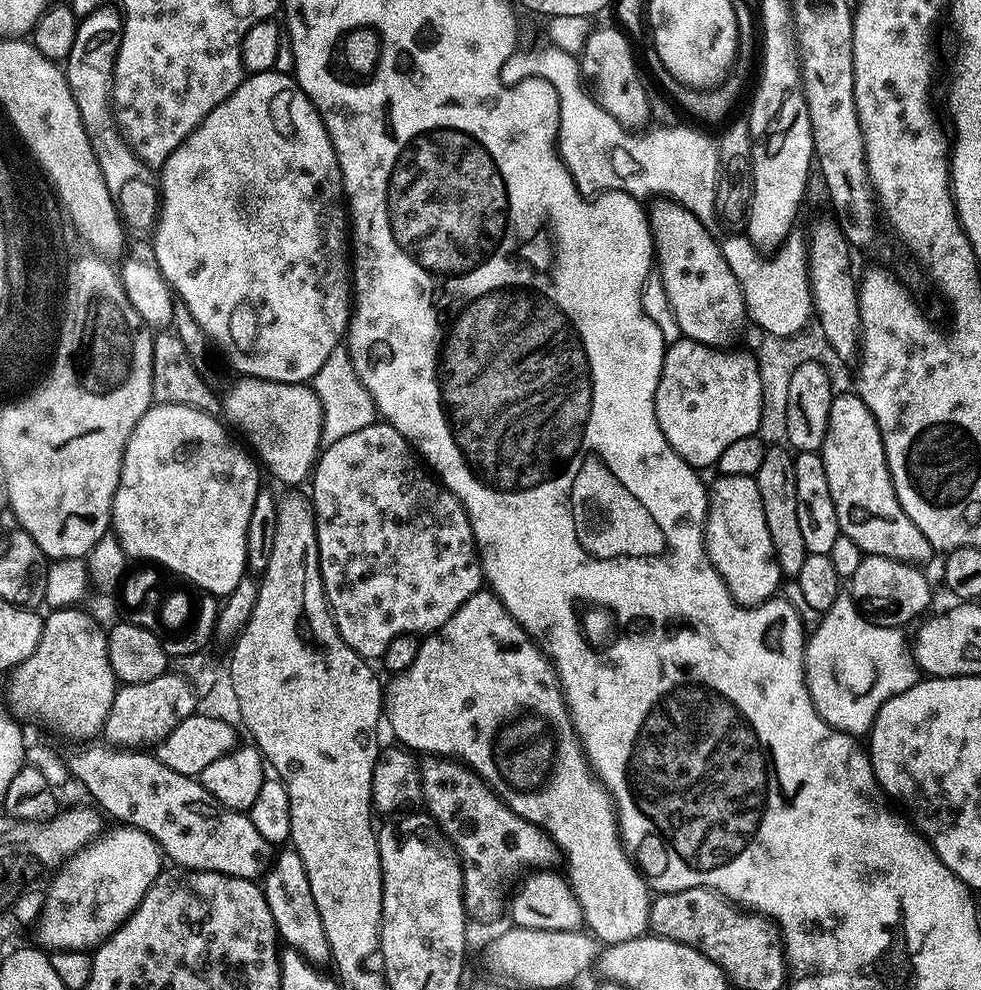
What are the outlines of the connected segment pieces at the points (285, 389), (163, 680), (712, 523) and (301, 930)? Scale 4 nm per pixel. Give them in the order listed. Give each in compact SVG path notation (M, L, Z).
M240 376L236 379L238 380L227 390L224 396L224 414L231 422L229 422L229 425L231 427L236 426L240 431L242 431L243 436L249 441L246 442L253 448L254 452L256 450L257 453L255 452L255 455L258 458L260 456L261 460L266 464L274 477L286 484L298 484L303 479L305 481L309 477L309 474L315 465L321 447L322 405L313 389L306 384L276 383L273 380L258 379L256 377Z
M175 674L117 687L110 714L104 723L103 739L108 739L105 741L117 750L148 750L159 746L187 716L197 711L196 703L198 697L191 684Z
M721 476L715 477L716 481L708 488L708 519L704 521L704 548L708 551L708 557L712 565L716 567L716 573L724 579L724 584L728 587L728 592L732 599L741 606L755 606L765 604L767 600L773 599L777 595L782 584L780 567L776 561L776 555L770 542L770 530L766 526L766 510L762 510L762 494L758 494L758 486L751 476Z
M284 850L275 857L262 880L264 897L270 906L270 914L274 914L276 930L281 941L297 952L301 958L313 966L332 964L330 942L326 938L326 930L322 926L322 914L318 914L318 906L314 906L314 898L310 894L310 882L306 878L306 870L302 866L302 858L295 850Z

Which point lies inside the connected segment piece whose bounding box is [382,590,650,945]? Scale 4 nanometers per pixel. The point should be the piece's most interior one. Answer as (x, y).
(480, 690)

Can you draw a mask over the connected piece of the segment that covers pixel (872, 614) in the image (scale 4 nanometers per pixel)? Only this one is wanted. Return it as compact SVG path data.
M865 555L862 562L858 562L858 570L854 570L854 574L850 578L850 595L852 601L856 603L857 608L864 613L864 617L873 620L878 626L886 626L887 628L903 629L904 624L911 622L915 616L923 617L929 611L930 601L932 599L933 589L928 588L928 580L923 576L919 567L903 564L897 560L890 558L882 558L881 556Z

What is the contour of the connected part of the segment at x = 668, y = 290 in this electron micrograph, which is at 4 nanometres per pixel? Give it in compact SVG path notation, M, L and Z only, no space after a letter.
M656 198L652 202L652 208L650 204L647 213L648 225L652 228L654 268L657 273L660 271L658 283L664 288L668 306L672 309L672 319L680 327L681 337L691 341L697 340L717 350L727 349L731 345L728 343L743 330L744 324L746 325L746 309L738 278L726 262L721 241L716 241L708 233L709 225L705 221L699 220L690 209L681 206L677 200Z

